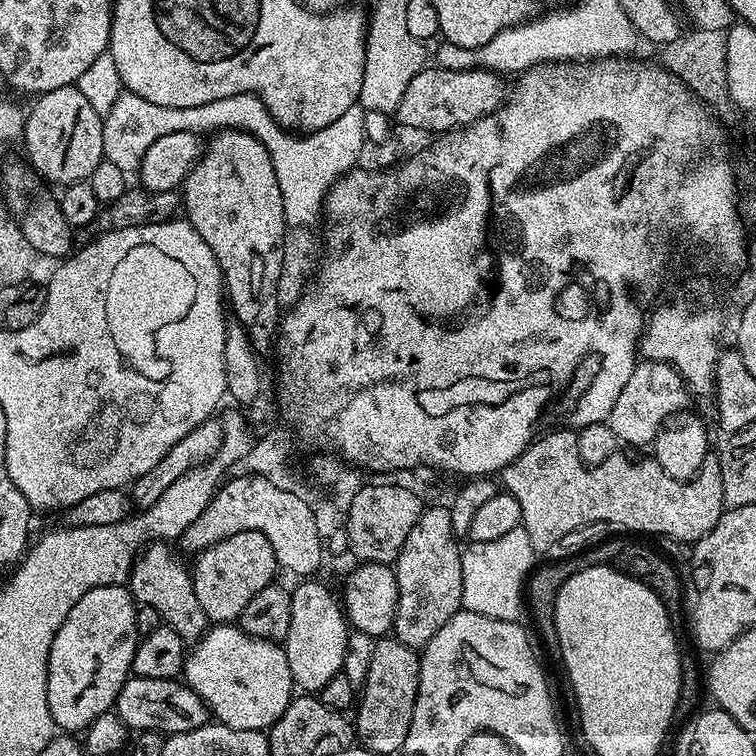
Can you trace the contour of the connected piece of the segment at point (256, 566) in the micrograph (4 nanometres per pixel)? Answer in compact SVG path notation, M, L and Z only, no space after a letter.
M254 530L222 538L222 542L205 548L195 560L196 568L194 564L191 569L194 594L202 610L206 610L206 618L213 625L239 621L250 598L254 598L258 590L277 579L278 565L274 546L270 546L270 538L266 538L266 534Z

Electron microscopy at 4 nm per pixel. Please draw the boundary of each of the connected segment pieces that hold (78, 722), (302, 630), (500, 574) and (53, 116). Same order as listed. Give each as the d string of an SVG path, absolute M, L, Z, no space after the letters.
M124 584L98 586L66 614L66 622L54 634L48 655L46 698L52 723L68 734L83 733L102 713L115 705L122 686L130 678L138 643L137 603Z
M304 578L297 588L291 589L290 630L282 642L286 662L290 662L292 683L308 694L319 693L330 678L345 671L344 659L348 656L348 632L350 625L341 601L332 597L332 592L316 578Z
M523 526L502 534L502 538L494 538L494 542L469 543L462 552L463 611L519 621L526 612L526 581L537 560L532 533Z
M76 86L50 90L37 95L35 100L36 105L27 109L24 122L22 147L28 151L27 163L45 181L53 180L59 186L87 181L104 159L102 116L90 106Z

